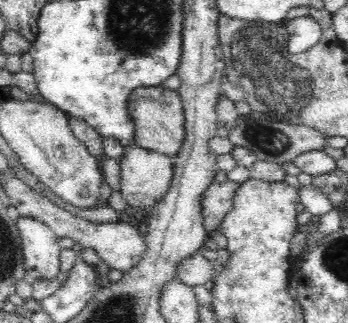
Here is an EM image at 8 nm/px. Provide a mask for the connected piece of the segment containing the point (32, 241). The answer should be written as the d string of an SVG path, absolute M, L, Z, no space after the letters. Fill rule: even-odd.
M20 217L16 219L24 257L26 278L30 281L40 278L61 276L60 251L56 233L36 218Z

